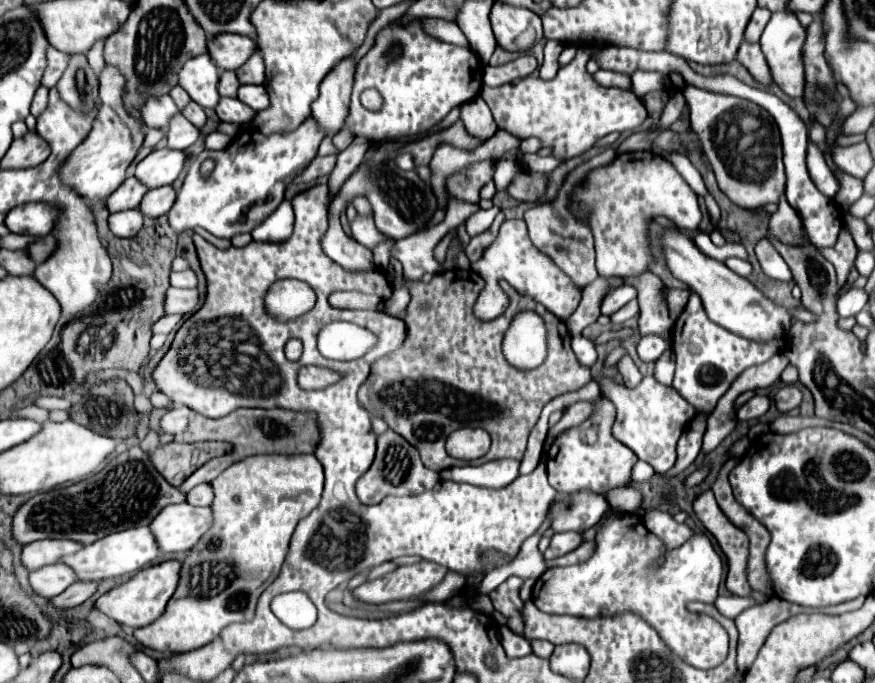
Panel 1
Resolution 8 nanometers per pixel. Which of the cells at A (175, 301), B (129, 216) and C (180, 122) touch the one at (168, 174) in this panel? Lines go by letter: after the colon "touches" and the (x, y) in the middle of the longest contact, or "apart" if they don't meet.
A: apart
B: apart
C: touches (174, 149)

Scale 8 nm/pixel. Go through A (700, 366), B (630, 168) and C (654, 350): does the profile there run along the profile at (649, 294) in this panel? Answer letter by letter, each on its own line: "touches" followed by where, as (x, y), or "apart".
A: touches (672, 330)
B: touches (635, 275)
C: touches (657, 334)

